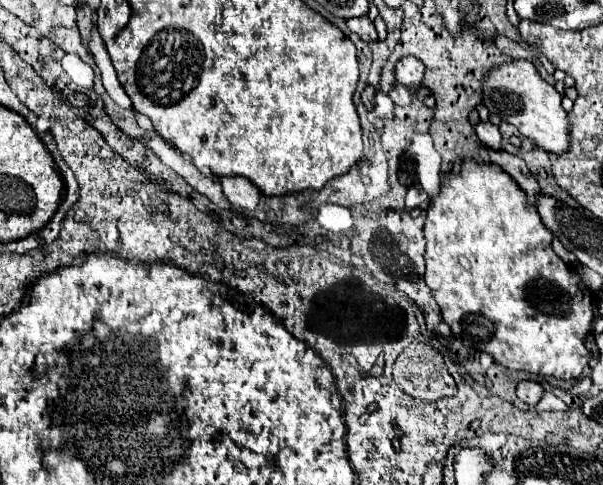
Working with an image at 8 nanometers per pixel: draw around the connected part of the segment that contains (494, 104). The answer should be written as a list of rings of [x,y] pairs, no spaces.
[[[519,58],[491,68],[483,84],[483,104],[489,108],[489,112],[499,114],[501,120],[513,124],[525,138],[535,140],[535,144],[541,146],[545,152],[567,152],[569,120],[567,112],[561,108],[561,94],[539,76],[531,60]]]

